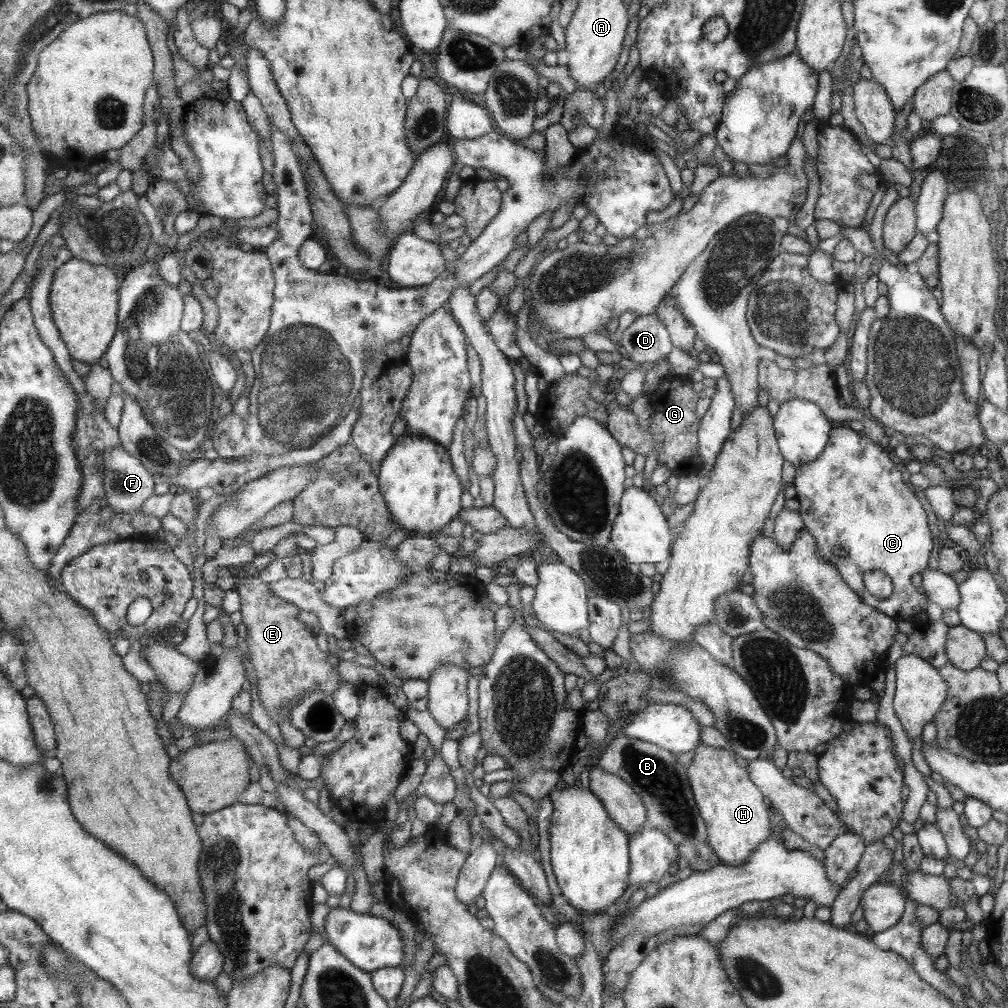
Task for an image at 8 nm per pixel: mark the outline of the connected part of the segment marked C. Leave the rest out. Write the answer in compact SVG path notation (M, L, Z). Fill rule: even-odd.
M833 428L828 434L827 446L814 461L794 467L792 486L796 492L794 498L799 502L796 511L810 535L817 542L820 557L835 565L843 580L854 589L862 600L871 608L878 610L885 616L897 620L911 620L915 610L925 609L926 597L919 594L911 585L909 578L927 566L929 554L933 550L931 534L925 524L925 510L919 500L905 488L901 474L889 460L889 456L871 440L861 438L857 432L849 428ZM843 550L844 555L833 553ZM880 570L889 576L893 591L887 598L875 598L865 590L862 576L864 572Z

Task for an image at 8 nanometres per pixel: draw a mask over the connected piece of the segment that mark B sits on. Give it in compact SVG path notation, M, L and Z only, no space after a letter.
M616 734L599 754L597 766L622 777L642 797L649 824L670 837L678 849L678 857L687 860L691 872L707 872L718 866L720 861L709 846L706 823L698 815L698 807L694 803L686 766L677 763L674 753L647 741Z

